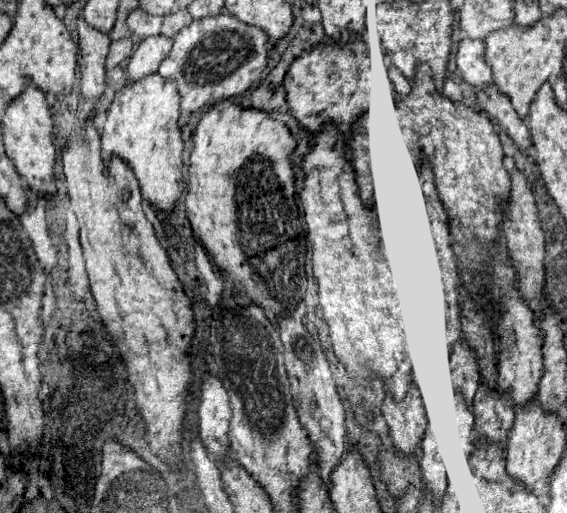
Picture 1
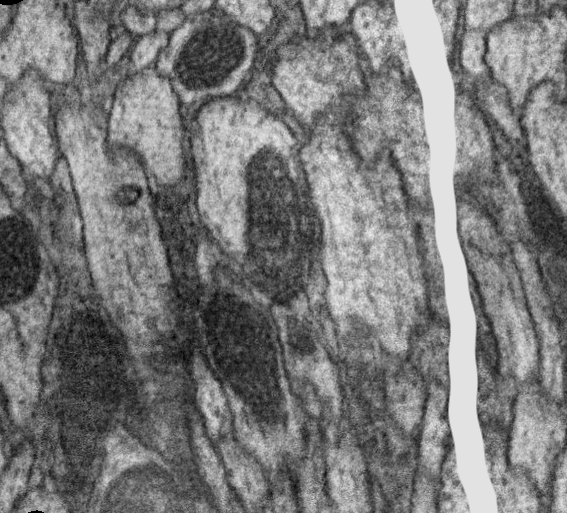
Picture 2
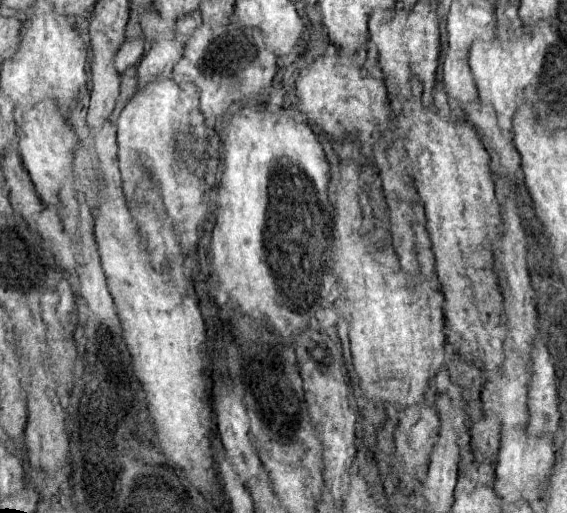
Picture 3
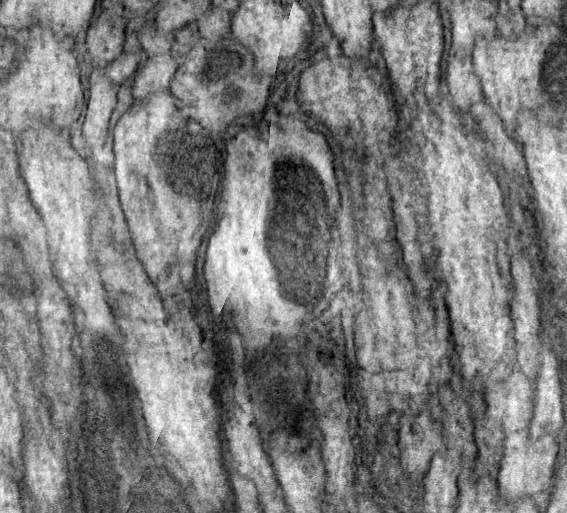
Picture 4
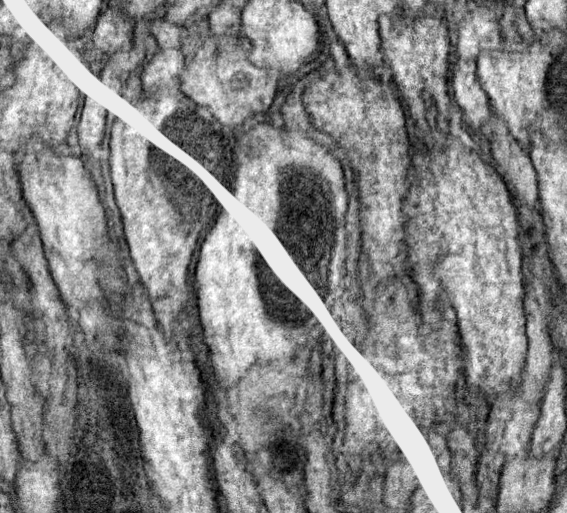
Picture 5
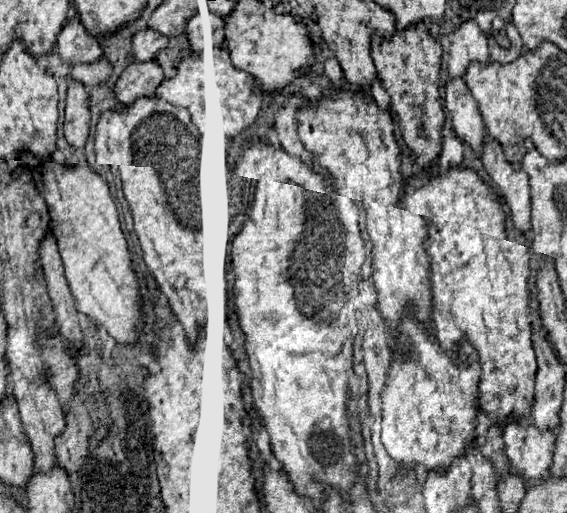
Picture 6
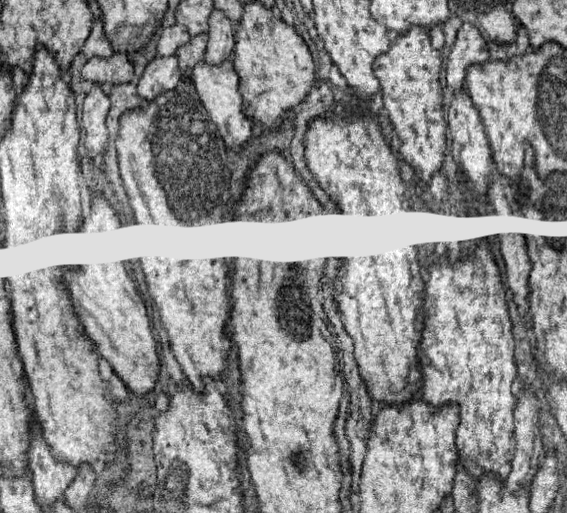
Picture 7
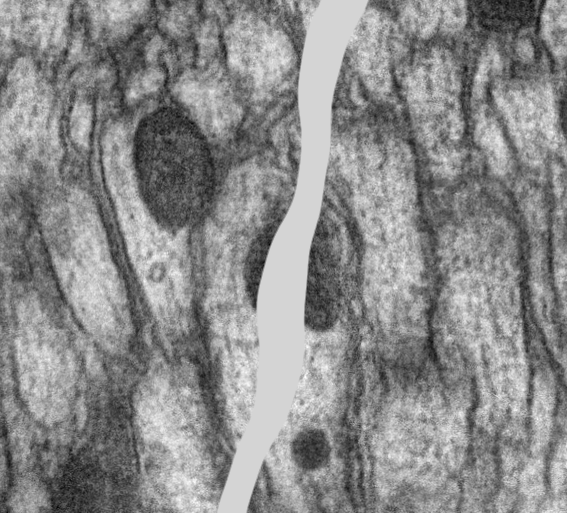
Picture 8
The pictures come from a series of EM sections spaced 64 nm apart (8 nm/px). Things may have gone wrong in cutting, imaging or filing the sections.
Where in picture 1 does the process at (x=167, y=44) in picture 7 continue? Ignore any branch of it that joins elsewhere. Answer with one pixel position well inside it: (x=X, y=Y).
(x=142, y=25)

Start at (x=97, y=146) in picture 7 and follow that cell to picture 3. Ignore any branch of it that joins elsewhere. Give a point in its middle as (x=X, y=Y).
(x=105, y=80)

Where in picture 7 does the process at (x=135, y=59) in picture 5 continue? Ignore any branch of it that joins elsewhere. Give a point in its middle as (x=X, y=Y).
(x=119, y=70)

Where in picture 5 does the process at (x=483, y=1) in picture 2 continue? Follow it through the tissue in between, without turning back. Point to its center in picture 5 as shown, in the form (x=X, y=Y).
(x=480, y=32)

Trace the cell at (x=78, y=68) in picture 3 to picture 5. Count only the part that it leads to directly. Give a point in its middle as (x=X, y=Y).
(x=44, y=101)

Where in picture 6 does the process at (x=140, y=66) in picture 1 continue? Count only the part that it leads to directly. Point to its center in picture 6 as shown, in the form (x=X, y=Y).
(x=141, y=80)

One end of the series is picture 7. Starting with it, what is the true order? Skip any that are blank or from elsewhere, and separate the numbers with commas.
7, 8, 6, 5, 4, 3, 1, 2

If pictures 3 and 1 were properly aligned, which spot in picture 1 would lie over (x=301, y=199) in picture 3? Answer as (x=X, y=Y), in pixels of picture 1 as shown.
(x=271, y=205)

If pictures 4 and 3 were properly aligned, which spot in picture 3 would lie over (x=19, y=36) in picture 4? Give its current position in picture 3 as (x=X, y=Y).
(x=22, y=27)

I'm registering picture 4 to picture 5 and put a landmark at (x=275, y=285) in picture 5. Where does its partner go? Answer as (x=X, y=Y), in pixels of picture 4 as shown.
(x=286, y=269)

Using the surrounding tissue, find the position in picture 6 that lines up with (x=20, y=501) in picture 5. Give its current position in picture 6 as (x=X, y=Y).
(x=31, y=494)

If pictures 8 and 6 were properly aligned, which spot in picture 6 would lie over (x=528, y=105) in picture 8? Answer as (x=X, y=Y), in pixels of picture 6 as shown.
(x=502, y=95)

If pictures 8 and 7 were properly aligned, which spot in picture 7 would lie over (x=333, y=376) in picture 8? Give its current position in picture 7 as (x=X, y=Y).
(x=317, y=388)

